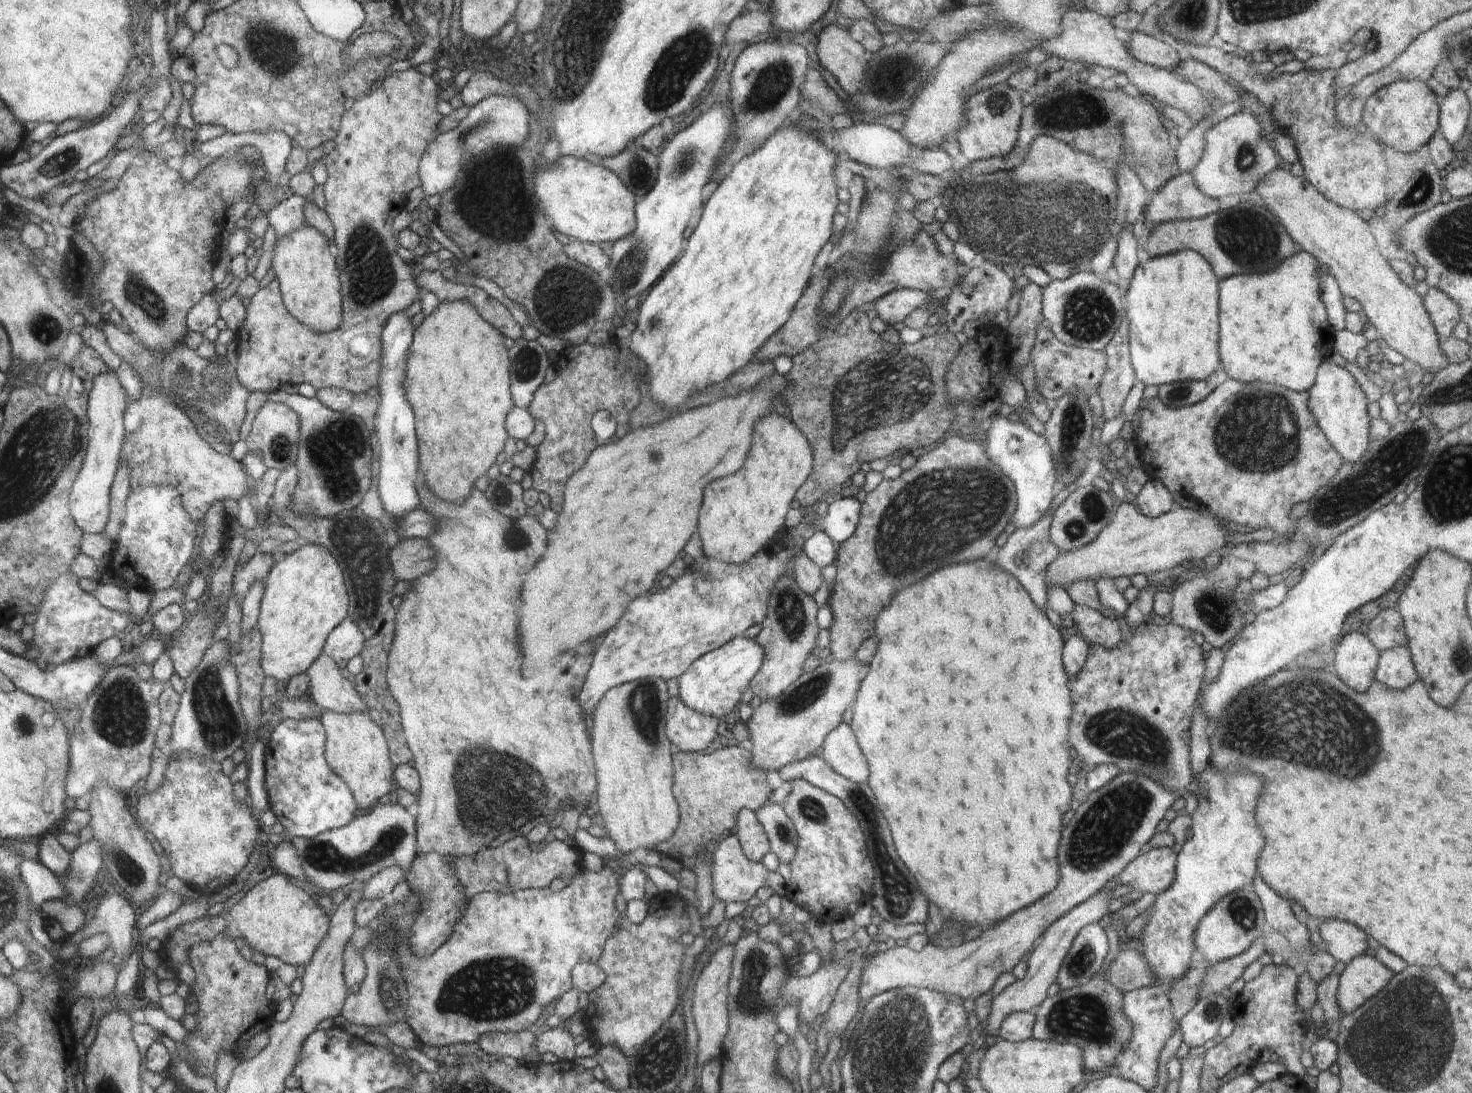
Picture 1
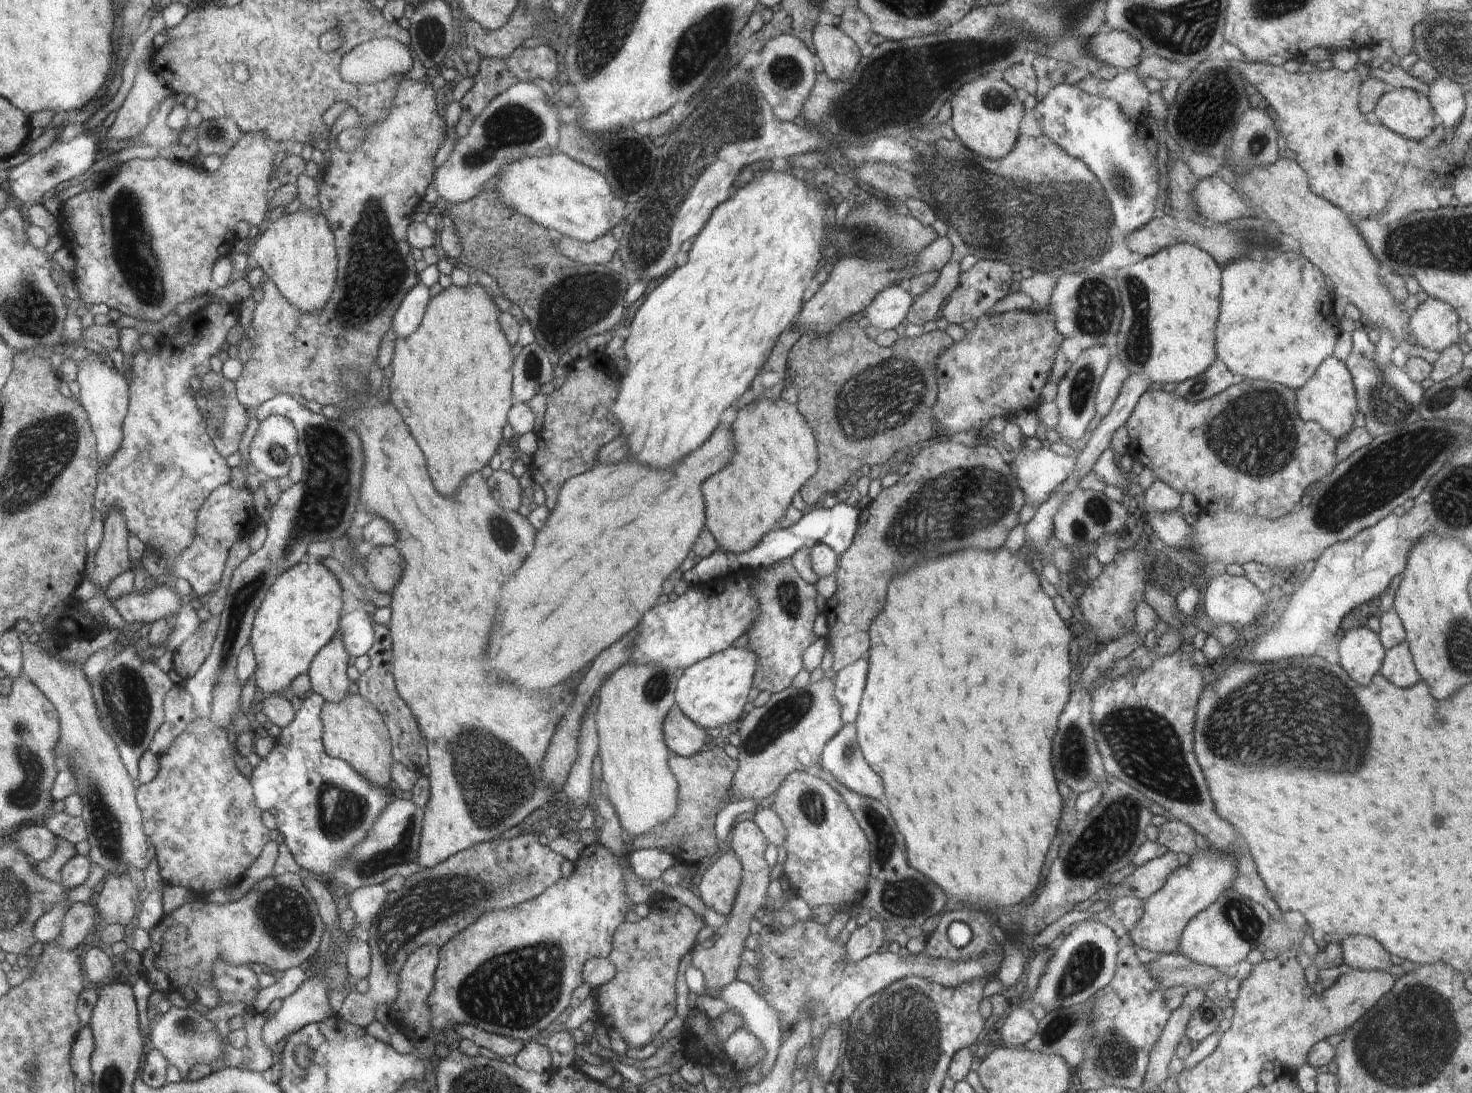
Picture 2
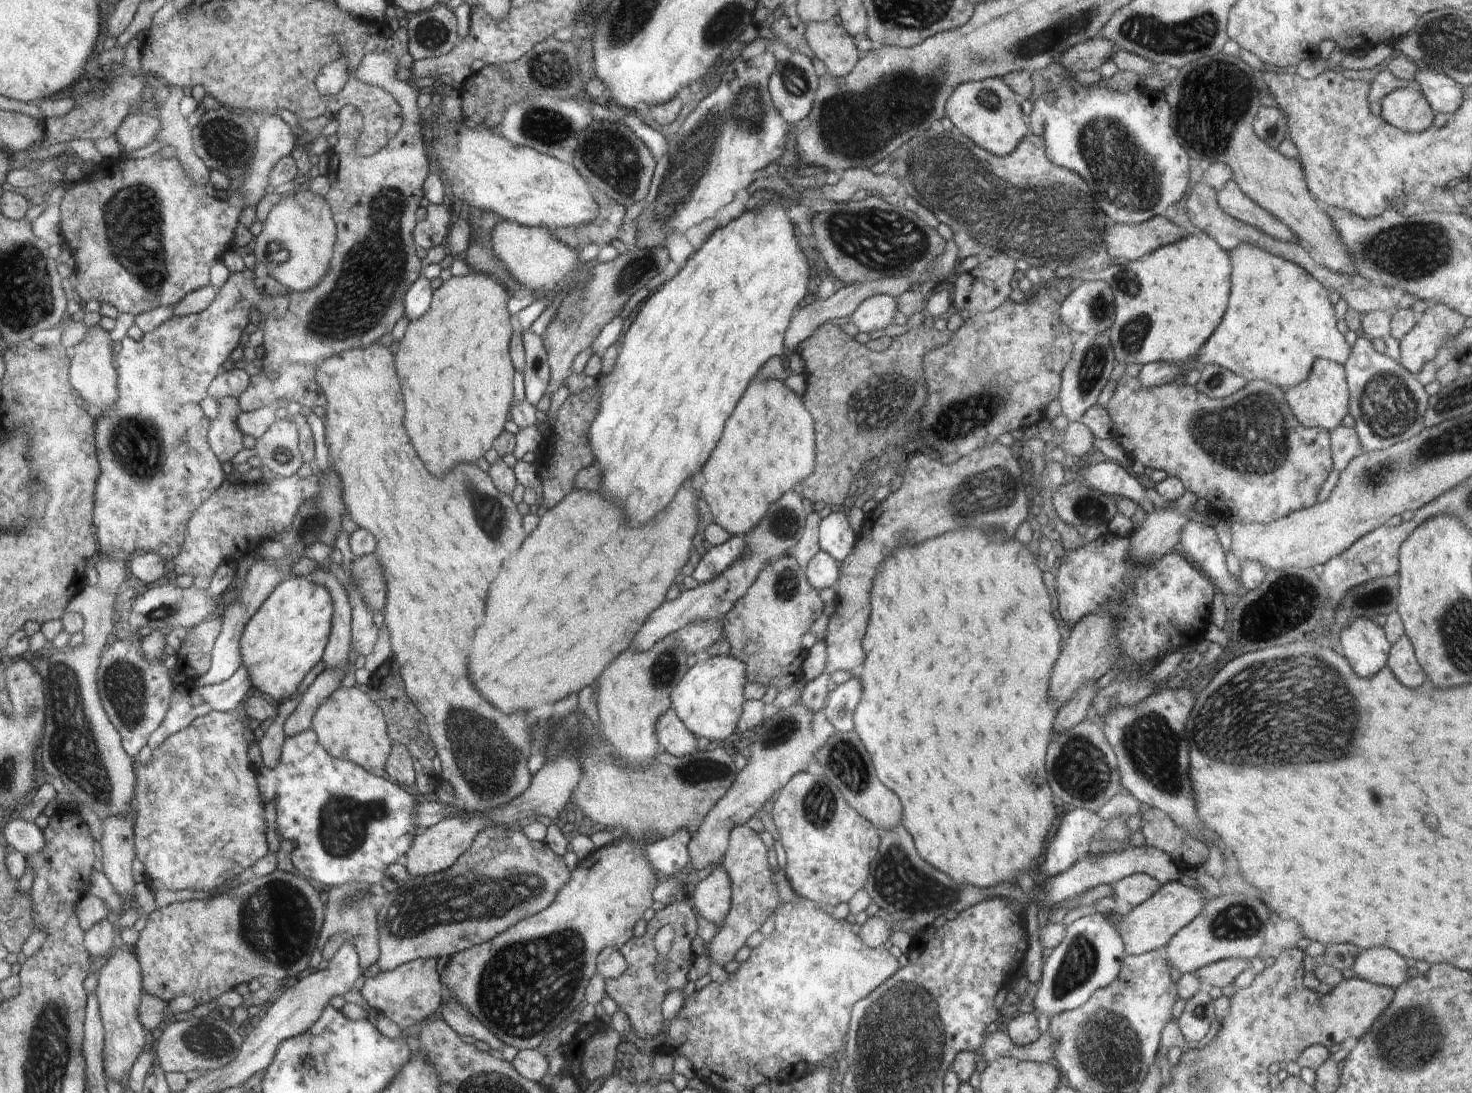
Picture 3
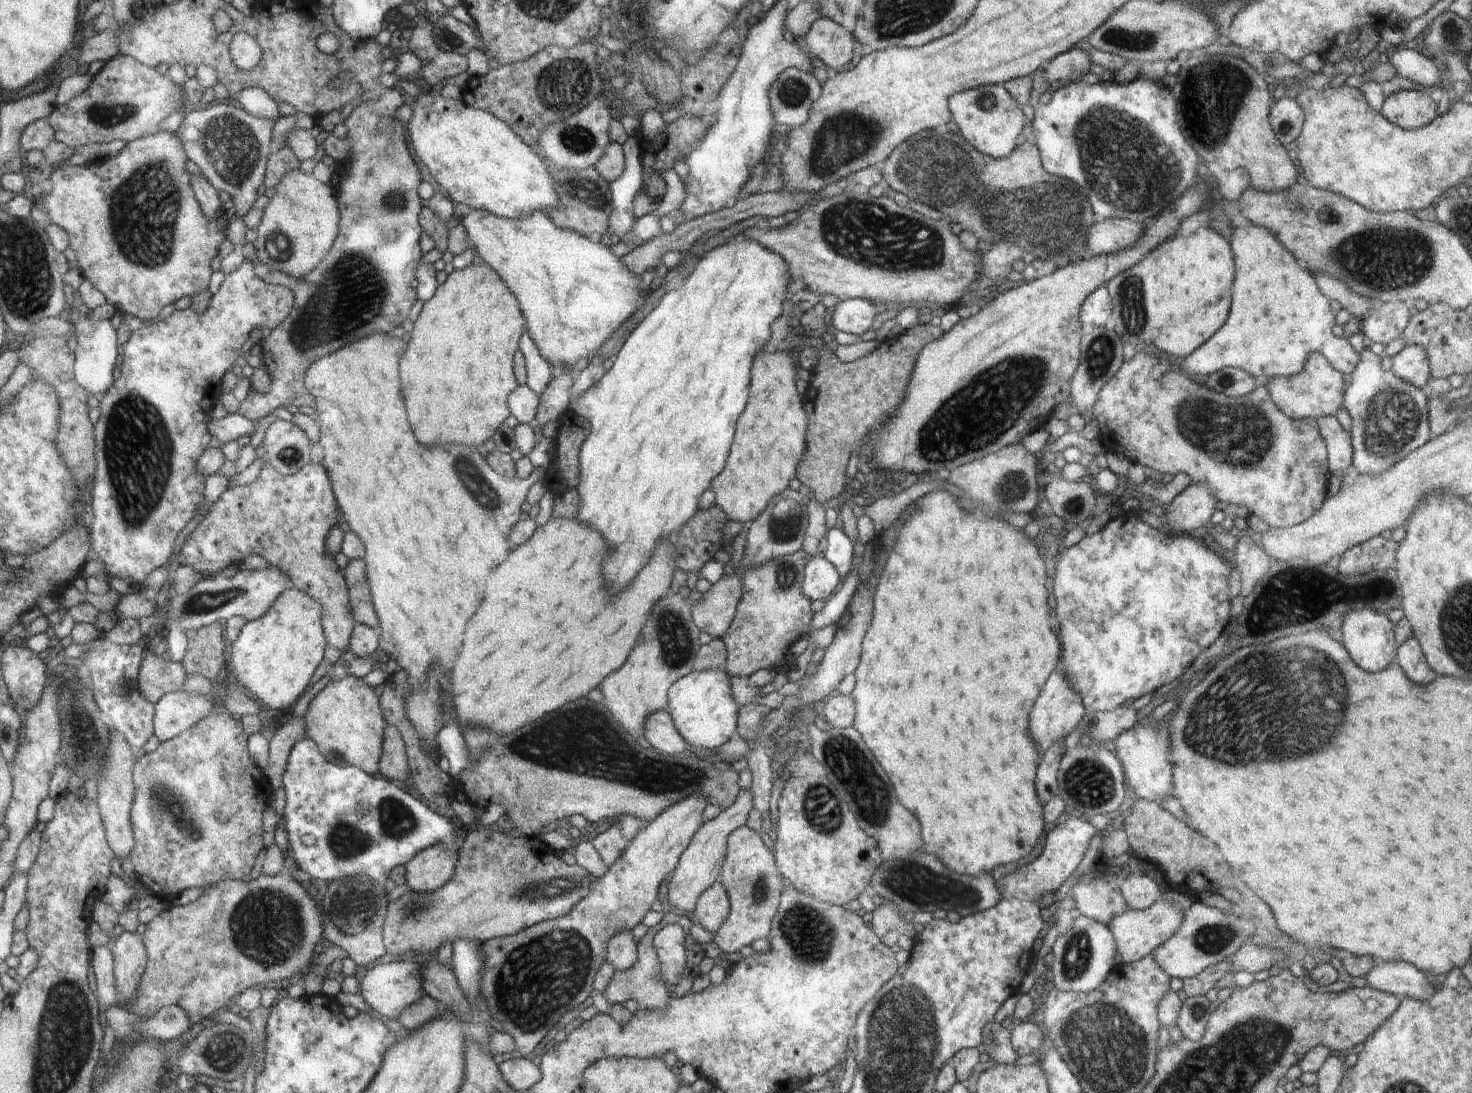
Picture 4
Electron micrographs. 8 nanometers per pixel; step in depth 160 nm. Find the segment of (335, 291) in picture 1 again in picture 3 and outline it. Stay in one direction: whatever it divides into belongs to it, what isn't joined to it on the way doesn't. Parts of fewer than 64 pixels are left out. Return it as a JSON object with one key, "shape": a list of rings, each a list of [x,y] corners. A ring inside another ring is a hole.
{"shape":[[[310,189],[283,190],[283,199],[277,204],[263,222],[264,226],[260,234],[255,237],[254,252],[257,264],[264,264],[269,275],[283,284],[286,290],[300,292],[312,289],[312,286],[320,280],[328,270],[328,264],[334,252],[336,242],[336,223],[329,202]]]}

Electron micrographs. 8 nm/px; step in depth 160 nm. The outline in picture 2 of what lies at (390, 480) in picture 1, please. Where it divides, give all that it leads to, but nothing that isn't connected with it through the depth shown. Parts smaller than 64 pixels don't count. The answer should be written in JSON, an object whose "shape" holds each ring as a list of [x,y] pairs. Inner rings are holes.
{"shape":[[[418,283],[401,302],[401,308],[394,313],[394,330],[398,337],[410,337],[421,326],[425,309],[428,308],[429,288]]]}

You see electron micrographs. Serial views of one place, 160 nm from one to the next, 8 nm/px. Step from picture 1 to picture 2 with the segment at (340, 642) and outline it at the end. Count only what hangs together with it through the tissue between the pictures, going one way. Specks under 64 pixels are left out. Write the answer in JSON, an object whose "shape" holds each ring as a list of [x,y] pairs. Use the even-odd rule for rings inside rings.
{"shape":[[[364,608],[344,616],[340,622],[340,630],[345,649],[352,656],[366,655],[374,644],[373,622]]]}

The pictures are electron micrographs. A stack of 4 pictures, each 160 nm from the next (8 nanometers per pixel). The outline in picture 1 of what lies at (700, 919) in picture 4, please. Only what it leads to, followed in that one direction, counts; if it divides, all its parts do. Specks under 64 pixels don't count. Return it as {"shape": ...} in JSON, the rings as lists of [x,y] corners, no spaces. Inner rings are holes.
{"shape":[[[734,834],[723,840],[712,851],[711,877],[713,893],[717,899],[724,901],[727,905],[732,903],[744,903],[752,905],[755,902],[755,894],[762,886],[770,886],[778,896],[787,894],[787,881],[779,872],[769,871],[762,862],[755,863],[744,853],[740,839]]]}

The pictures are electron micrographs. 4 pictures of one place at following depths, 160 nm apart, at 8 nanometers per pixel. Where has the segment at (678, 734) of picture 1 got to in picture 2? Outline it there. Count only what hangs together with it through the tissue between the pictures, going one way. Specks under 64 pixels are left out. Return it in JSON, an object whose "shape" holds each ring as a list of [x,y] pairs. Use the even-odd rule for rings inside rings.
{"shape":[[[677,704],[669,710],[668,718],[664,722],[664,733],[669,750],[683,757],[700,753],[704,743],[713,734],[688,718]]]}

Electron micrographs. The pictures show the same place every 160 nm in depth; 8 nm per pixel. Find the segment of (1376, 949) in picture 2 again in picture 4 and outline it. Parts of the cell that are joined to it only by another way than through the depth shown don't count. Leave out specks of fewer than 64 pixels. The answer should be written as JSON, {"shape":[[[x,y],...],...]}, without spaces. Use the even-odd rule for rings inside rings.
{"shape":[[[1379,961],[1365,978],[1368,986],[1399,998],[1427,1001],[1436,990],[1422,971],[1407,962]]]}

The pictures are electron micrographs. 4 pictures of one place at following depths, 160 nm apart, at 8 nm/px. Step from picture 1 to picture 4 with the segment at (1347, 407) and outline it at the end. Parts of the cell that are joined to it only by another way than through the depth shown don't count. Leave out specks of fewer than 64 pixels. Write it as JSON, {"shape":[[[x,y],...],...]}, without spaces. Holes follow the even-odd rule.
{"shape":[[[1319,352],[1310,354],[1306,366],[1300,374],[1288,378],[1270,378],[1265,380],[1266,388],[1274,400],[1274,404],[1293,420],[1308,420],[1333,416],[1343,407],[1346,376],[1335,370]]]}

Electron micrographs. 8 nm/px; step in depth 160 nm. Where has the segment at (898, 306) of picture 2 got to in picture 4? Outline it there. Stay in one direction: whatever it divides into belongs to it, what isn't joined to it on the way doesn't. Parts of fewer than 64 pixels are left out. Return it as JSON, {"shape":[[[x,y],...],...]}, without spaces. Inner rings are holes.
{"shape":[[[847,299],[832,309],[831,324],[842,332],[862,335],[866,332],[876,316],[874,303],[869,299]]]}

